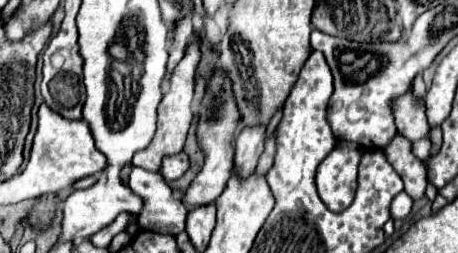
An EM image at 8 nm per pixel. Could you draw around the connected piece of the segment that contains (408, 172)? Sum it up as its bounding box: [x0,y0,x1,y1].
[383,135,427,201]

